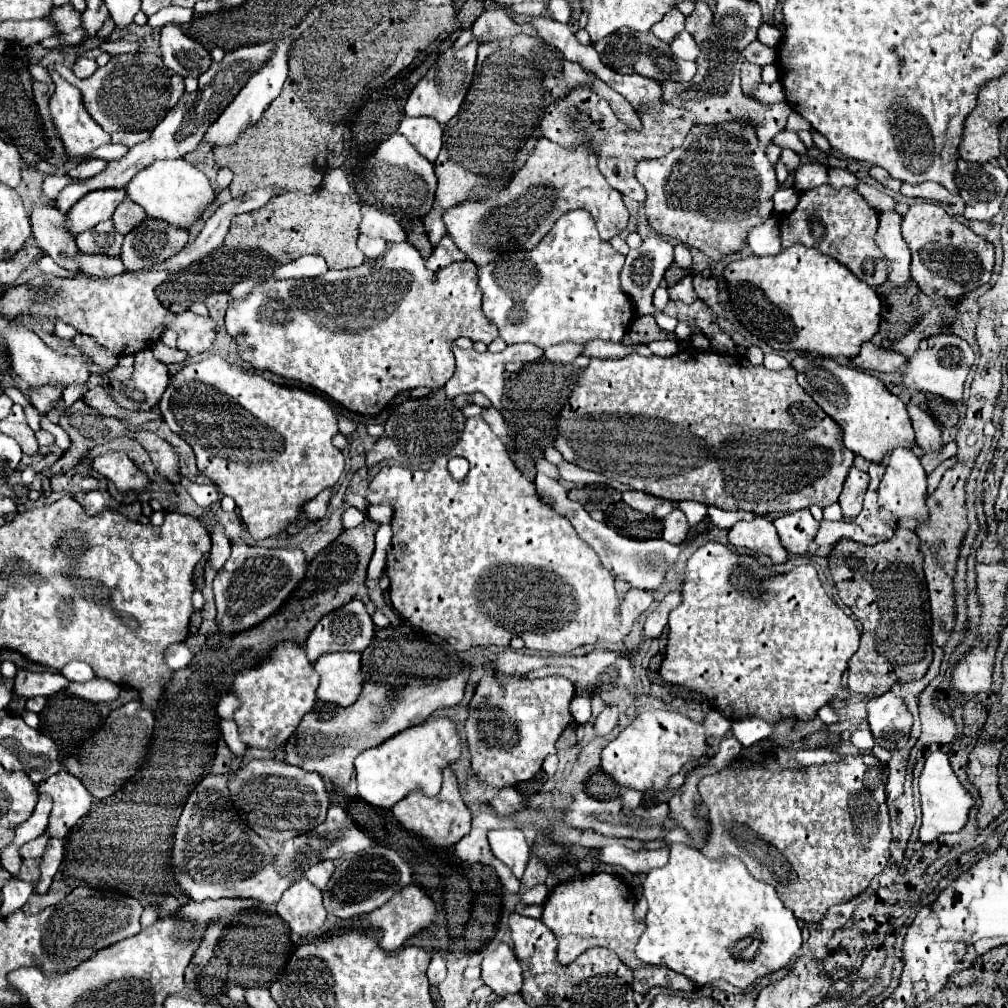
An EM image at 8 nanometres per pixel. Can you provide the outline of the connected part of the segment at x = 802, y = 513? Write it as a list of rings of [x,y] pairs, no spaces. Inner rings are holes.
[[[806,508],[776,518],[774,526],[778,530],[784,548],[790,554],[806,554],[810,542],[816,538],[818,532],[818,522],[812,518],[812,514]]]

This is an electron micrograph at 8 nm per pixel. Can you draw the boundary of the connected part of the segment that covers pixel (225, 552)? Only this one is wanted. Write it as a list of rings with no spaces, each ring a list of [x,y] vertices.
[[[216,522],[212,526],[210,532],[212,538],[212,548],[210,548],[210,556],[208,556],[208,564],[214,570],[220,570],[224,566],[224,562],[230,558],[230,540],[224,534],[224,526],[220,522]]]

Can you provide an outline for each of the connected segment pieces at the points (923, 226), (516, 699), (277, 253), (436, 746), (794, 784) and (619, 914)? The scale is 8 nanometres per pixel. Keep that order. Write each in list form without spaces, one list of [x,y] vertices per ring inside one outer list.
[[[932,202],[910,206],[902,220],[902,236],[912,252],[912,280],[928,298],[962,298],[990,282],[994,270],[994,246],[954,216],[948,216],[942,206]]]
[[[494,674],[484,676],[470,702],[470,716],[464,726],[468,748],[472,754],[472,770],[476,778],[494,788],[508,788],[508,786],[516,786],[520,782],[532,780],[540,772],[544,758],[548,754],[556,754],[554,744],[572,720],[568,712],[568,704],[572,696],[574,696],[574,688],[562,676],[548,676],[542,680],[514,678],[504,682],[500,682]]]
[[[318,190],[310,196],[274,196],[262,208],[234,216],[222,250],[262,250],[278,264],[292,262],[304,254],[316,254],[322,256],[332,270],[356,268],[366,262],[366,256],[356,246],[360,236],[358,224],[362,220],[360,208],[362,206],[354,196],[330,194],[326,190]]]
[[[436,718],[436,720],[426,720],[426,724],[418,724],[414,728],[408,728],[406,732],[400,732],[398,736],[392,736],[378,748],[370,748],[362,752],[356,758],[356,780],[358,780],[358,794],[372,806],[378,808],[392,808],[396,802],[400,802],[406,794],[410,792],[422,792],[426,796],[436,796],[440,792],[442,784],[442,770],[448,768],[452,762],[460,758],[462,742],[458,728],[452,720],[448,718]]]
[[[844,756],[844,760],[840,762],[834,762],[834,764],[822,764],[822,766],[810,766],[806,770],[784,770],[776,764],[775,758],[760,759],[758,762],[747,757],[742,757],[741,760],[737,760],[728,768],[724,768],[722,772],[714,774],[714,776],[706,776],[700,780],[700,792],[702,792],[702,798],[710,810],[710,822],[712,822],[712,832],[710,832],[710,838],[704,846],[704,856],[708,858],[714,858],[714,860],[722,860],[722,856],[736,856],[740,858],[748,872],[756,878],[756,880],[762,880],[766,884],[772,884],[780,896],[780,900],[784,902],[786,908],[790,908],[794,912],[794,916],[798,920],[804,920],[804,922],[820,922],[828,908],[834,906],[834,904],[842,904],[842,902],[848,902],[852,900],[854,896],[858,896],[860,892],[864,892],[872,878],[876,874],[880,874],[884,868],[886,868],[886,862],[890,858],[890,818],[888,818],[888,806],[886,806],[886,768],[882,766],[882,762],[874,756]]]
[[[608,872],[586,874],[586,876],[558,884],[550,892],[550,896],[544,904],[544,912],[542,912],[542,922],[554,932],[554,936],[558,940],[558,950],[556,950],[558,962],[562,966],[566,966],[572,960],[576,960],[582,952],[586,952],[594,946],[604,946],[604,948],[614,950],[626,966],[636,970],[632,988],[636,992],[640,992],[642,996],[646,996],[648,990],[654,986],[694,992],[696,984],[690,982],[686,976],[682,976],[678,972],[670,972],[670,968],[642,964],[642,960],[636,958],[634,948],[636,948],[636,942],[638,942],[640,934],[644,932],[646,924],[644,924],[644,920],[636,920],[634,904],[636,904],[634,894],[616,874],[608,874]]]

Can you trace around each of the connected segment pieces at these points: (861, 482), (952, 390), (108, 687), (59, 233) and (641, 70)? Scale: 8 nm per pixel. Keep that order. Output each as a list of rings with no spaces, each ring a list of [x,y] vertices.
[[[856,468],[850,470],[850,474],[844,482],[844,490],[840,494],[840,500],[838,500],[838,504],[842,506],[844,518],[854,518],[860,514],[868,482],[870,482],[870,478],[866,472],[860,472]]]
[[[938,334],[920,344],[920,350],[910,358],[904,368],[904,384],[914,390],[932,392],[952,402],[962,400],[964,380],[974,364],[974,352],[966,340],[956,334]]]
[[[92,678],[84,684],[70,682],[64,690],[68,694],[74,694],[74,696],[90,700],[90,702],[108,702],[108,700],[118,698],[118,684],[108,682],[108,680],[100,680],[100,678]]]
[[[34,206],[30,220],[34,240],[42,248],[42,252],[52,256],[58,266],[76,272],[78,262],[74,260],[74,256],[78,256],[80,252],[76,238],[70,236],[70,230],[66,228],[66,214],[58,212],[52,206]]]
[[[628,28],[618,30],[604,40],[594,44],[596,52],[600,54],[600,60],[614,72],[618,74],[640,74],[644,78],[652,78],[658,82],[664,80],[674,80],[674,82],[690,82],[696,74],[696,62],[686,62],[676,58],[670,52],[670,46],[658,40],[652,32],[632,32]]]

